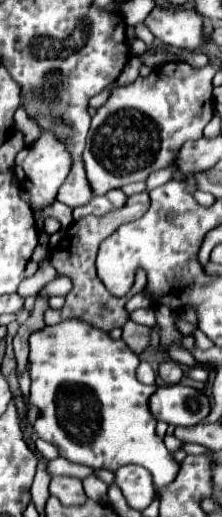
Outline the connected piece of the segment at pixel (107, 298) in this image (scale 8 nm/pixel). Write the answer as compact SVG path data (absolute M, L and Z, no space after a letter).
M142 191L138 195L132 195L128 197L128 203L116 211L110 211L106 215L88 215L80 221L74 221L66 233L64 233L64 239L60 243L60 247L54 251L54 257L52 257L52 265L56 267L58 275L66 275L72 279L74 287L72 291L66 295L66 305L60 309L60 311L54 311L54 309L48 309L44 313L44 321L46 325L58 325L62 321L68 321L68 319L80 319L80 321L86 321L88 325L96 327L96 329L102 329L102 331L110 331L114 327L122 327L126 321L128 321L128 313L124 311L124 303L134 297L136 293L140 293L144 289L144 283L146 283L146 277L144 273L136 273L136 281L130 289L128 295L124 297L114 297L112 293L108 293L108 289L104 287L104 283L100 281L98 273L96 273L95 260L96 253L98 253L99 245L104 240L104 237L108 237L116 227L120 227L124 221L134 221L138 217L144 215L144 211L148 209L148 193Z

